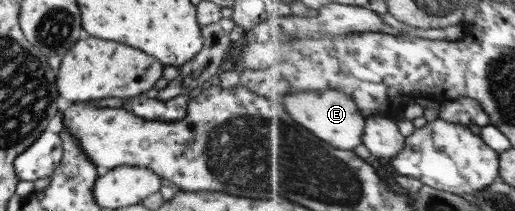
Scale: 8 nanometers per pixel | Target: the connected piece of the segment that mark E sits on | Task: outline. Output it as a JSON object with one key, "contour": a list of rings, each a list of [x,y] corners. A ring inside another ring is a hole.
{"contour":[[[340,90],[326,92],[297,92],[282,98],[285,111],[289,111],[296,122],[310,128],[316,136],[340,150],[354,150],[363,144],[367,117],[361,113],[360,106],[348,94]]]}

